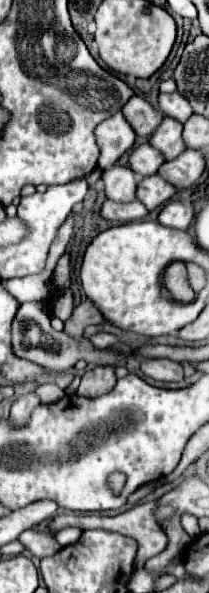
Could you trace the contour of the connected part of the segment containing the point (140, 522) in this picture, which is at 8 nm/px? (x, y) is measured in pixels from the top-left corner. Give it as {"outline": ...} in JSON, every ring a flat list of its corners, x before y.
{"outline":[[151,500,151,502,143,502,143,504,137,504,133,506,131,510,123,512,123,514,117,514,117,516,99,516,99,514,87,514,87,516,77,516,77,514,59,514,55,516,51,522,49,522,49,532,57,534,59,530,67,528,67,526,73,526,73,528,79,528,79,530,89,530,89,528,103,528,103,530,113,530,113,532,119,532,119,534,125,534,125,536,131,536,139,542,139,550,137,550,137,558,135,558,135,568,143,568,143,564,157,556,159,552,165,550,167,546,167,536,161,528,157,528,157,522,154,519,154,509,157,507,157,500]]}

